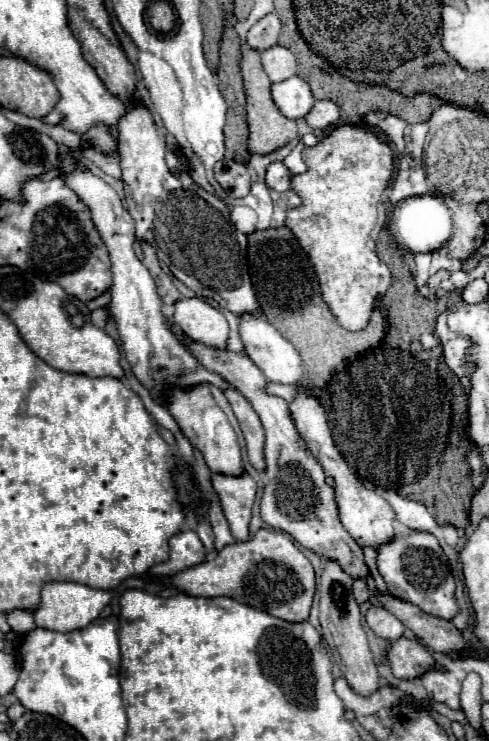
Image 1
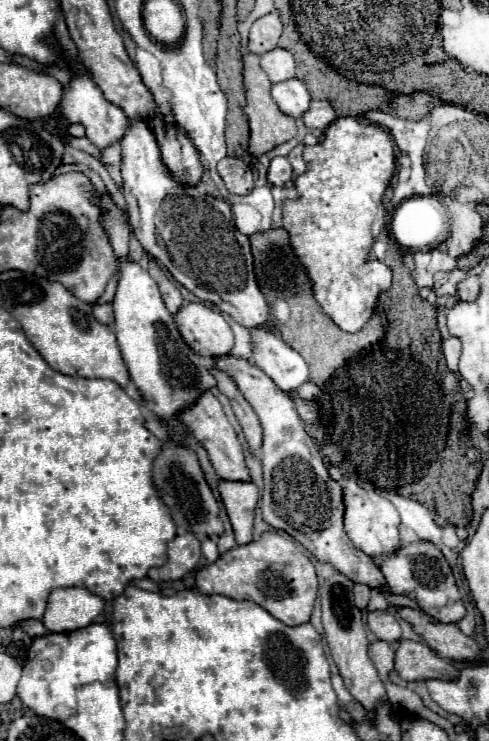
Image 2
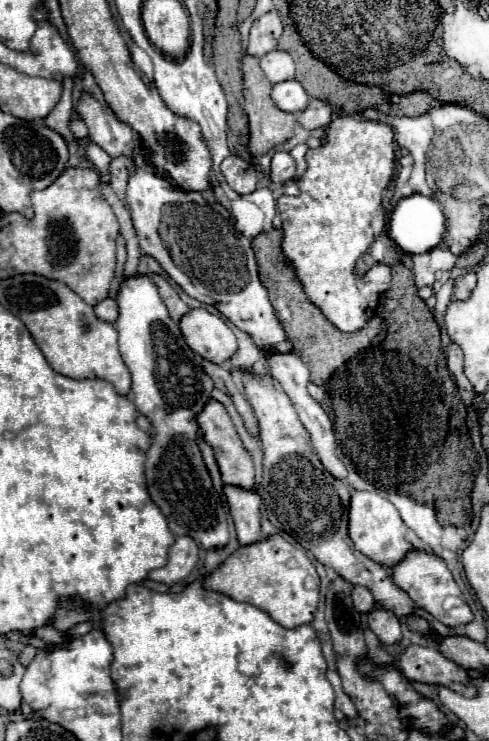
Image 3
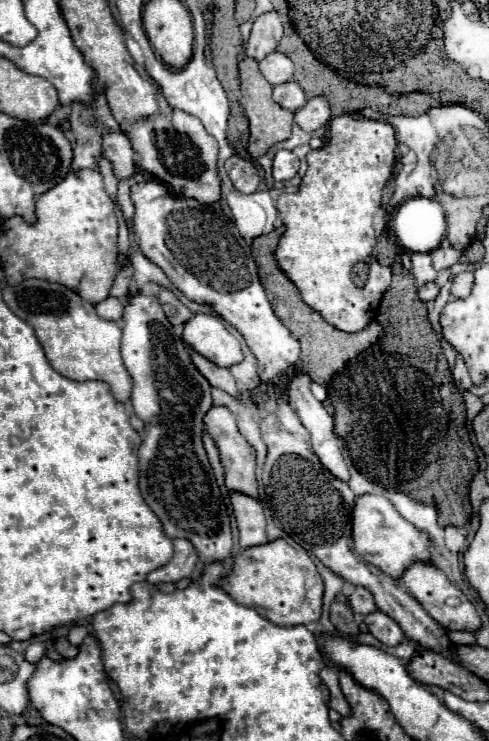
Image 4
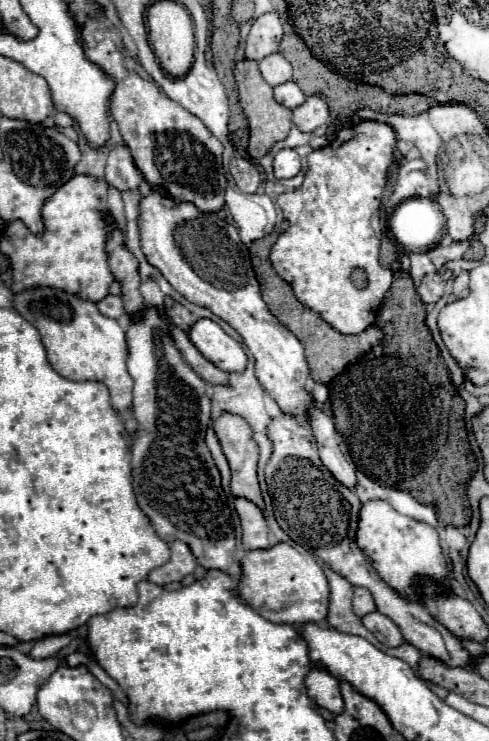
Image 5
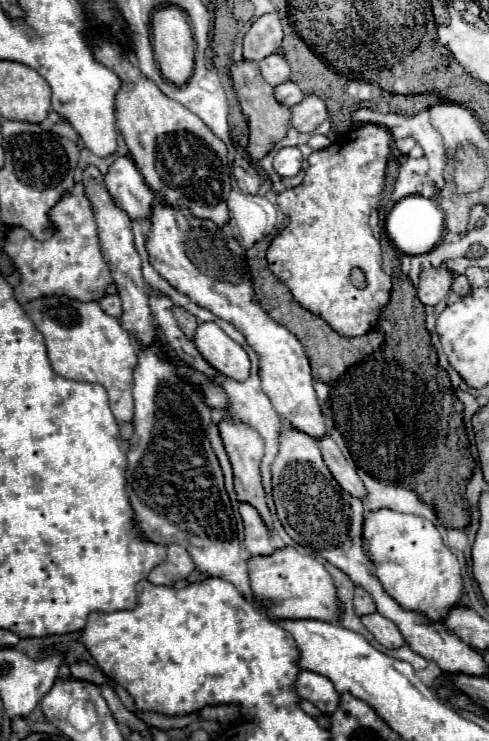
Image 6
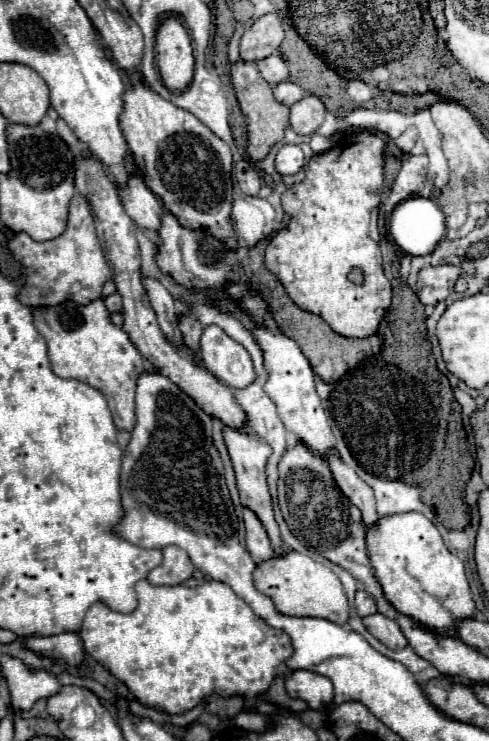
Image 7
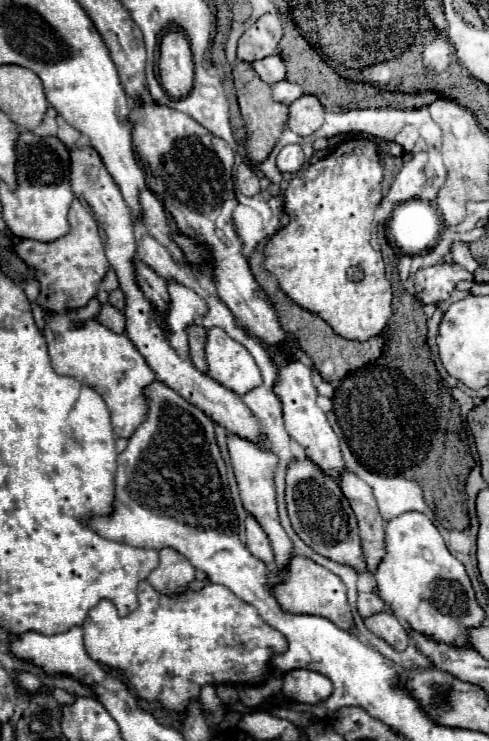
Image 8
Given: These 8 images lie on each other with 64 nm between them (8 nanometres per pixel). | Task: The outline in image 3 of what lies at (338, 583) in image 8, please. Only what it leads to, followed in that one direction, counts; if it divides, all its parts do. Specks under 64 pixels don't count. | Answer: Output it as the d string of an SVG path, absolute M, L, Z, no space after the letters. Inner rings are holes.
M280 534L238 548L218 570L206 578L204 586L222 592L236 602L246 602L260 608L284 628L310 624L320 600L320 578L314 564L302 548L286 542Z

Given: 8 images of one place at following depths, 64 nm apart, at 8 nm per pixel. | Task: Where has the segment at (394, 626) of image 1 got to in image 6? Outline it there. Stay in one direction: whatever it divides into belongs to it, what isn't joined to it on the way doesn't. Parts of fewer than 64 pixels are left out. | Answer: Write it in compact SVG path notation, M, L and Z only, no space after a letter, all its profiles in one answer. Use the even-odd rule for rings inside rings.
M374 612L362 618L362 624L366 626L366 630L384 646L384 648L400 648L404 646L404 636L400 634L398 626L394 622L390 622L388 618L384 618L382 614Z

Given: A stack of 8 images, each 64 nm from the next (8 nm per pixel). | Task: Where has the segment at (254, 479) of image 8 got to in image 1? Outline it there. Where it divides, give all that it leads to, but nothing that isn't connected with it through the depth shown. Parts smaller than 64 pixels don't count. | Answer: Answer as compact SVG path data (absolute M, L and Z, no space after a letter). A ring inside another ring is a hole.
M200 384L190 390L170 390L168 392L168 410L174 416L174 420L178 422L180 430L188 436L188 440L204 454L204 460L214 474L224 474L224 476L244 474L238 438L236 438L232 426L228 424L228 418L224 416L224 412L218 408L216 400L212 398L208 384Z

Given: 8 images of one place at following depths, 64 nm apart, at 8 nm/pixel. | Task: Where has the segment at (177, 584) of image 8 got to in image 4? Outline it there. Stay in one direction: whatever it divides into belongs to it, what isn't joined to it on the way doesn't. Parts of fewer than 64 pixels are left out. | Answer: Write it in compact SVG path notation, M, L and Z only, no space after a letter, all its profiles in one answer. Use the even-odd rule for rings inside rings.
M176 538L172 560L166 566L150 572L148 582L162 584L162 582L178 582L182 578L188 578L196 566L196 562L198 562L198 556L196 556L194 546L184 538Z

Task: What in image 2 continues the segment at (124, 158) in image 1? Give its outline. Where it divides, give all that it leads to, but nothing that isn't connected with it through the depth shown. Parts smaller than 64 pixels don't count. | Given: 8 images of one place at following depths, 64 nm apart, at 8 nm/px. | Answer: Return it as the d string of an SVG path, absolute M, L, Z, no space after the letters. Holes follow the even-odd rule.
M132 120L120 146L122 146L122 178L124 178L126 212L142 248L150 256L154 256L172 274L172 278L180 282L186 290L190 290L198 300L212 302L214 306L220 308L220 312L232 316L232 320L242 324L244 328L256 328L256 324L270 324L268 302L264 300L264 294L256 284L250 242L242 232L236 230L234 218L230 214L230 206L224 200L216 200L212 196L204 198L196 188L176 182L170 176L168 168L162 164L156 138L144 122Z

